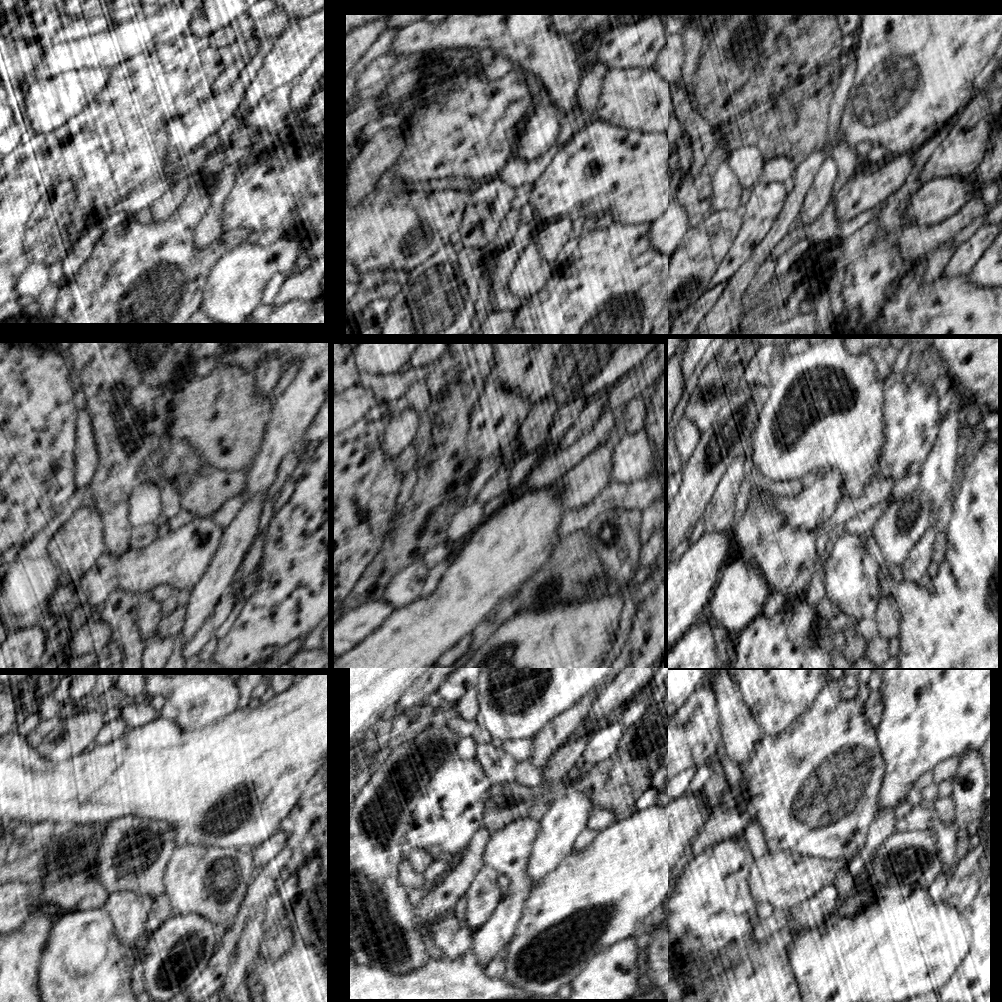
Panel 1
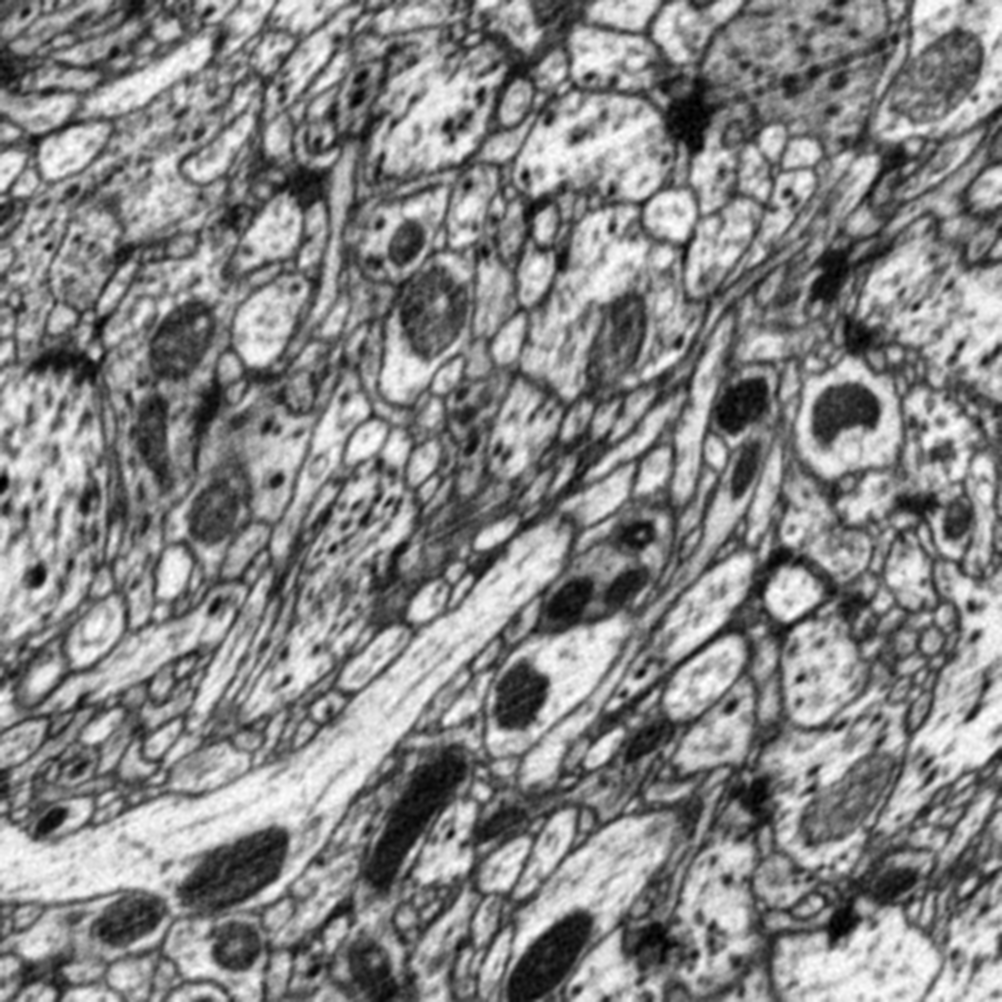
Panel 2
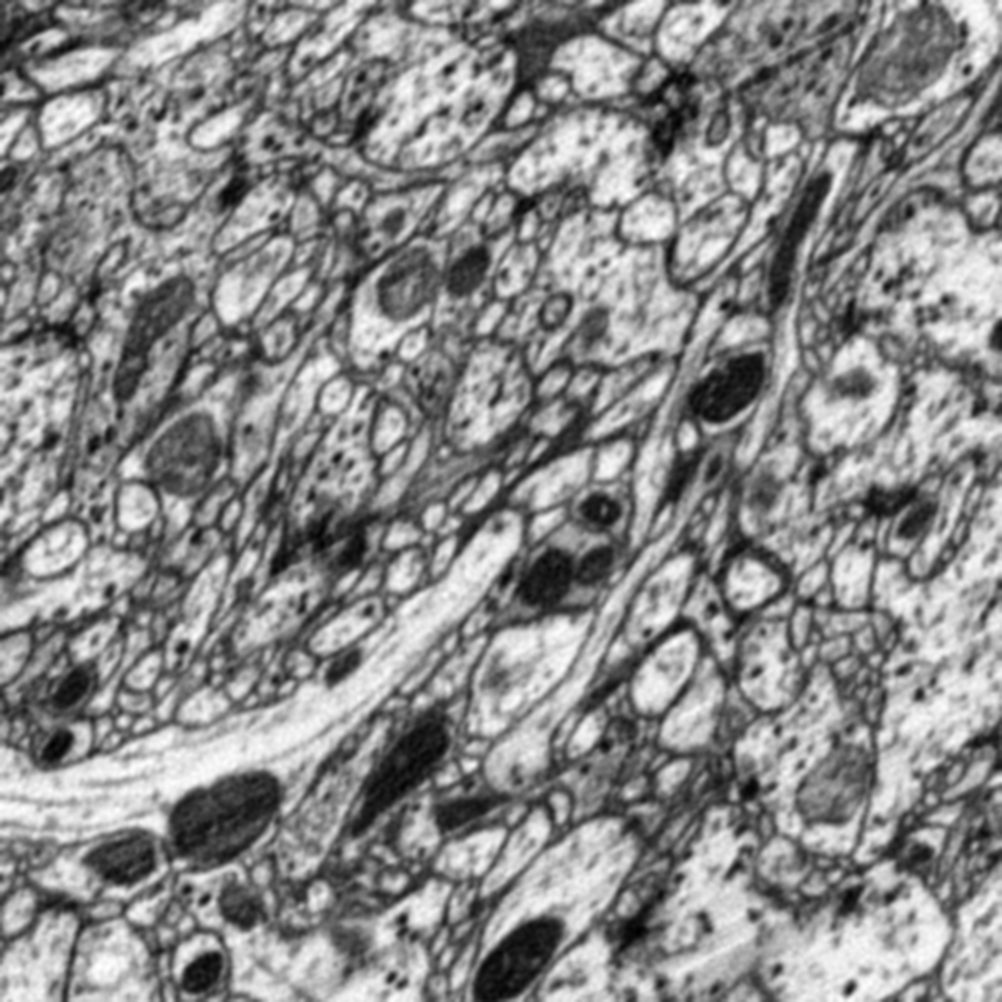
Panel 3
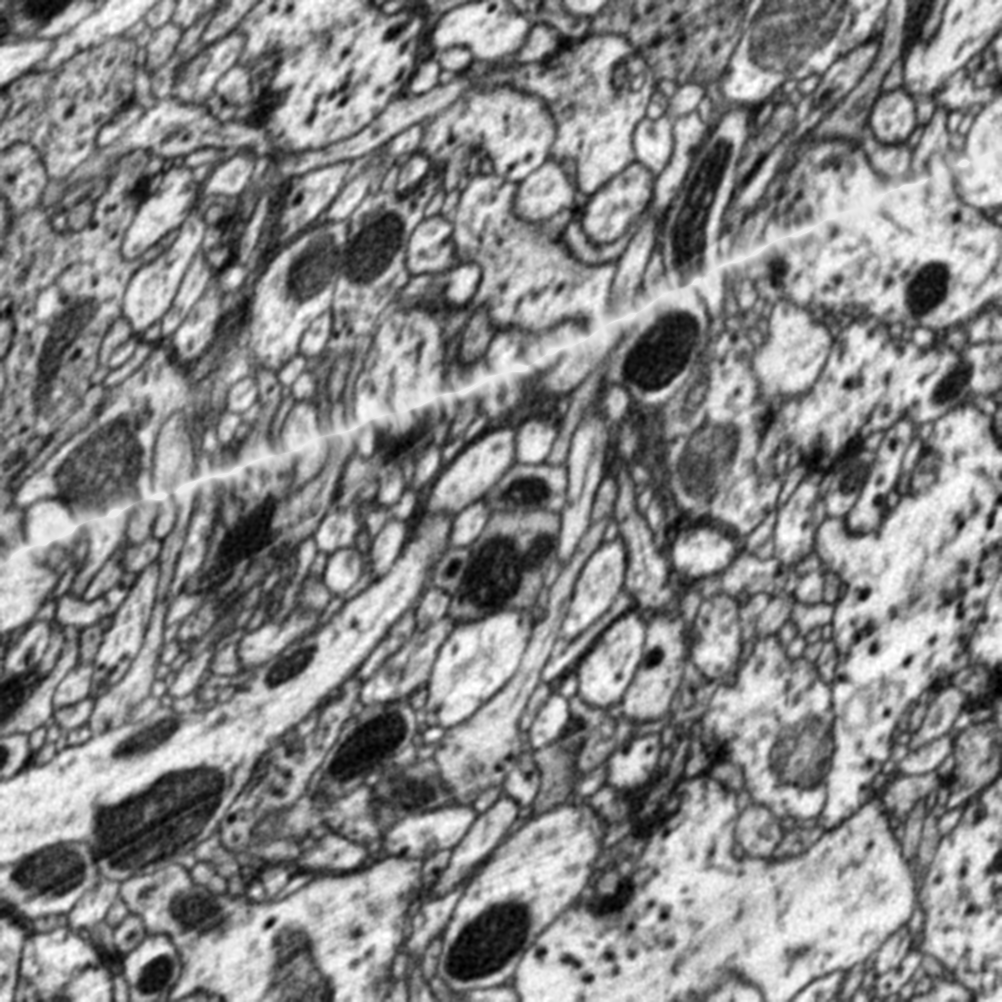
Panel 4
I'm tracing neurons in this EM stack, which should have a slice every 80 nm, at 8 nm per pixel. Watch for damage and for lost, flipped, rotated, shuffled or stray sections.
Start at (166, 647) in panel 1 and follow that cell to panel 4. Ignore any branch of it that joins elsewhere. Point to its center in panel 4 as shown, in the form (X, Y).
(75, 689)

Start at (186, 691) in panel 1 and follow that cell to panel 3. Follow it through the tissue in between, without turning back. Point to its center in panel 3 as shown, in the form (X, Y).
(205, 705)

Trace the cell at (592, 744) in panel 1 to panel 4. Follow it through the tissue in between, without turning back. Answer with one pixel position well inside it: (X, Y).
(555, 715)

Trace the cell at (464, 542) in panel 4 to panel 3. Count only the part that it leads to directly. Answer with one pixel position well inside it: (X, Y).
(542, 524)

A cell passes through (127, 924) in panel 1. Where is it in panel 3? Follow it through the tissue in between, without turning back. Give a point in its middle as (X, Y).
(146, 911)

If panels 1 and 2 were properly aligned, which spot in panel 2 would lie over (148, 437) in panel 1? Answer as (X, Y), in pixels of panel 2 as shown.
(181, 485)

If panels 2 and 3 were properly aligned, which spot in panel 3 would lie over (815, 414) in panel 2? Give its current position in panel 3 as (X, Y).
(809, 396)

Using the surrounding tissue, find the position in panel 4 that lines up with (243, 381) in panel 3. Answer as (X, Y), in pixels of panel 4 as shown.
(155, 391)

